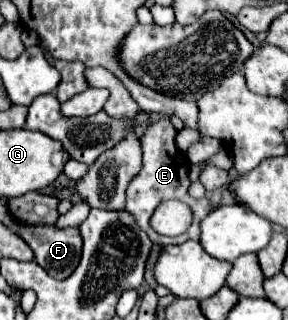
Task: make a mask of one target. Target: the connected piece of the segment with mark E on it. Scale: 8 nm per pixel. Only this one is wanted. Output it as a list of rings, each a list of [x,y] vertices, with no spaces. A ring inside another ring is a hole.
[[[167,117],[165,119],[157,119],[157,121],[147,125],[145,133],[141,135],[141,145],[145,147],[145,165],[143,165],[143,171],[131,181],[131,185],[127,189],[127,211],[135,217],[135,223],[139,223],[139,229],[143,229],[151,237],[151,241],[157,243],[157,245],[183,243],[187,239],[199,239],[199,221],[211,211],[207,199],[191,199],[187,195],[187,187],[189,187],[189,163],[185,159],[185,155],[177,149],[175,135],[177,135],[177,129],[171,125],[171,121]],[[167,199],[179,199],[185,205],[189,205],[189,209],[193,211],[193,223],[191,223],[191,227],[183,235],[163,237],[163,235],[155,233],[149,227],[149,217],[153,215],[155,207],[161,201],[167,201]]]

